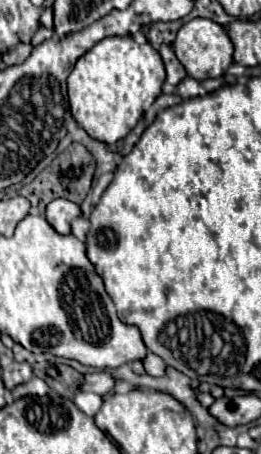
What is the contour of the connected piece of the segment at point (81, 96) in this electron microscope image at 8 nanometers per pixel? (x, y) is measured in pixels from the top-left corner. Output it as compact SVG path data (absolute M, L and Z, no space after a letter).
M107 37L75 63L67 79L71 115L89 137L109 145L117 143L161 95L163 83L165 69L157 49L149 43L139 45L131 37Z

